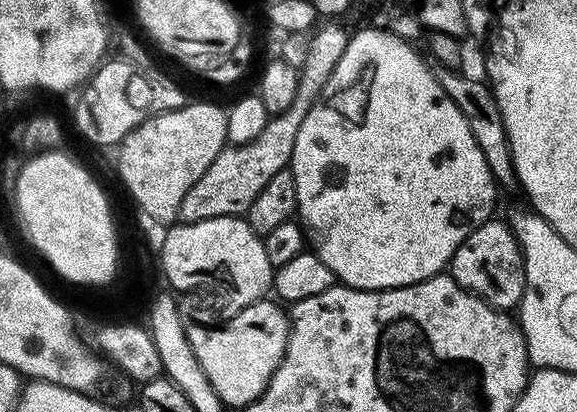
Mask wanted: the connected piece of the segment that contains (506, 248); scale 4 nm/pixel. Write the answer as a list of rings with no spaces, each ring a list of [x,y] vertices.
[[[497,218],[488,219],[472,230],[469,237],[459,245],[457,252],[451,257],[449,273],[458,286],[504,312],[514,311],[518,307],[527,287],[519,239],[515,237],[509,224],[507,226]]]

